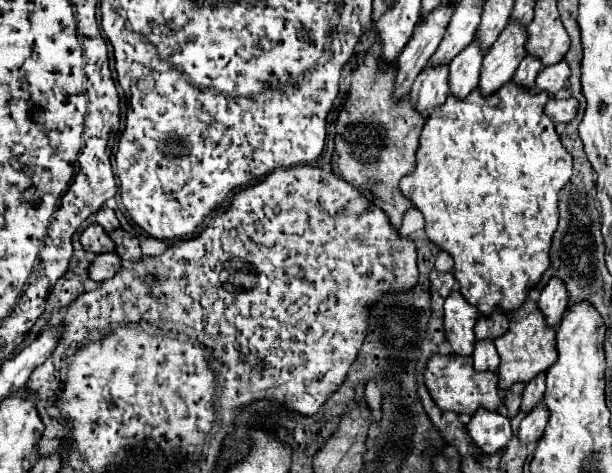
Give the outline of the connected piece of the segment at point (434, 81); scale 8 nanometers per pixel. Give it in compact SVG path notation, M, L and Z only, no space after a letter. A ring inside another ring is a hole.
M447 66L443 68L425 68L413 82L409 92L413 108L429 118L431 112L445 104L447 98Z

